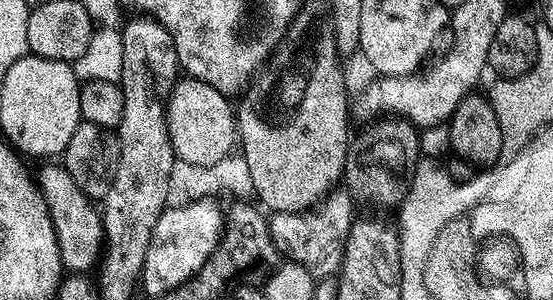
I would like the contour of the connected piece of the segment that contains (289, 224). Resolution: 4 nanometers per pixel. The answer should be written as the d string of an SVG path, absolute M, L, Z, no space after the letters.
M334 191L326 197L317 211L302 213L272 213L268 217L270 235L276 250L287 260L297 261L317 279L331 278L344 260L344 245L352 230L354 202L347 192Z

